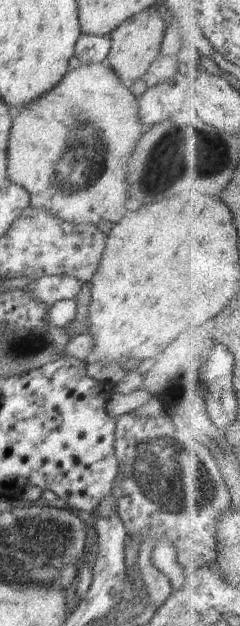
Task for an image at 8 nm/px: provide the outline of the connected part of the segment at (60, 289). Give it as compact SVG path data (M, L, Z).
M48 275L35 279L26 289L33 297L41 303L52 306L55 302L72 300L82 290L82 282L68 275Z

